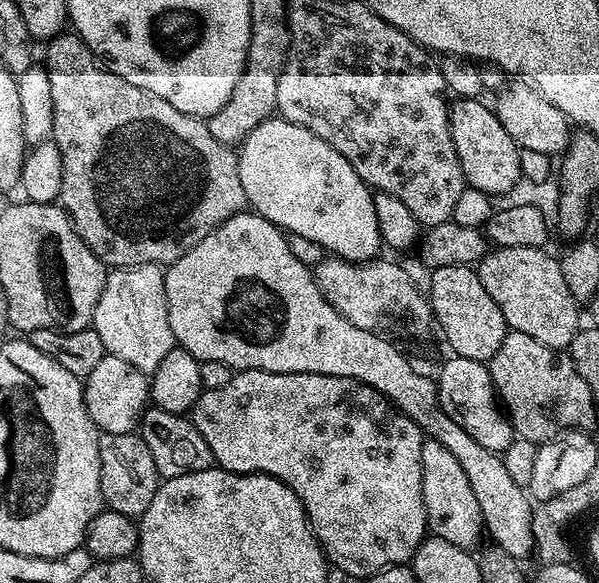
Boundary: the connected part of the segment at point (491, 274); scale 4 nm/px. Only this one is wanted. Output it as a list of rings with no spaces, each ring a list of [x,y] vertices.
[[[537,246],[491,248],[477,263],[477,269],[485,292],[493,296],[510,329],[525,332],[525,336],[533,336],[533,340],[541,340],[541,344],[554,350],[566,351],[575,333],[581,329],[581,306],[575,301],[573,292],[569,292],[565,276],[561,276],[559,258],[547,252]]]

